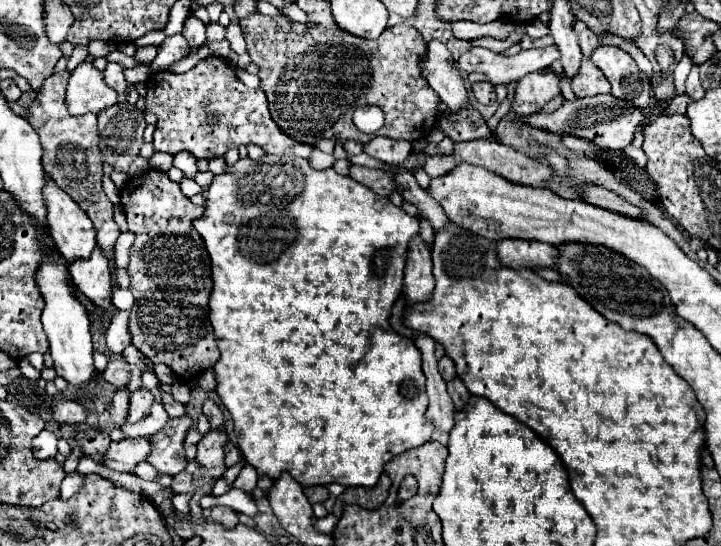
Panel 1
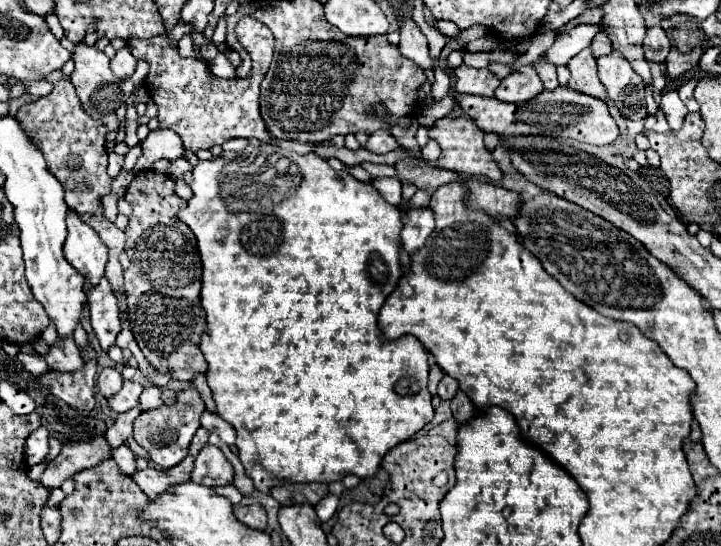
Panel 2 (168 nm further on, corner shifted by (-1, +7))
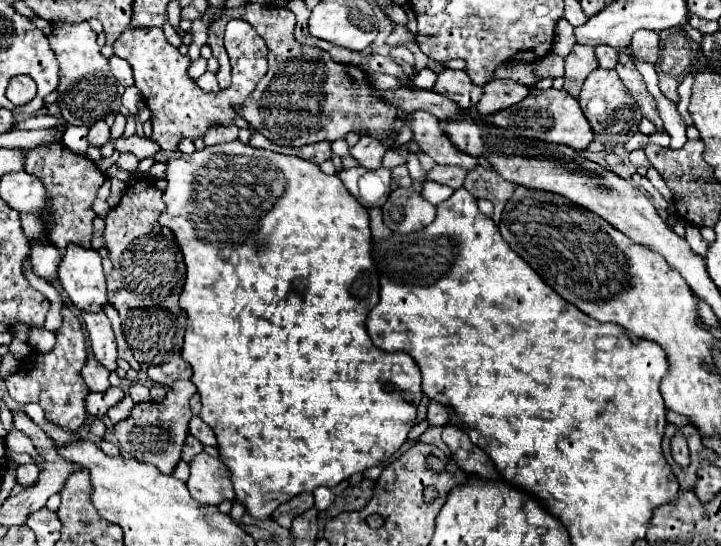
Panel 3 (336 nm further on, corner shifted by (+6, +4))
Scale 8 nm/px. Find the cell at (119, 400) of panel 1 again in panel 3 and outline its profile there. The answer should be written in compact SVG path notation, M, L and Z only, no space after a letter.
M87 356L87 364L81 372L83 372L83 380L91 392L105 392L111 386L109 384L109 370L103 368L95 360L95 356Z

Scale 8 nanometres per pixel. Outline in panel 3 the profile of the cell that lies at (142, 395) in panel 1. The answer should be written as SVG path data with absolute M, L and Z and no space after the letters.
M109 388L105 394L95 394L95 392L89 392L87 396L87 412L97 416L97 418L103 418L107 414L109 408L113 408L115 404L119 404L119 400L123 400L125 392L121 388Z

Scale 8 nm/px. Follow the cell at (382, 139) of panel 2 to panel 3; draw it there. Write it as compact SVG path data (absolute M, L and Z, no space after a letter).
M361 136L361 140L351 148L351 156L363 166L363 168L369 168L369 170L375 170L381 166L381 160L387 152L387 146L371 136Z

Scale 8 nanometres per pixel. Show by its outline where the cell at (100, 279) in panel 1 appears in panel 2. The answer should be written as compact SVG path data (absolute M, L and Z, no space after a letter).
M102 279L100 285L90 287L86 297L88 297L86 303L90 309L92 329L100 341L100 347L108 353L108 349L116 345L116 335L120 333L120 317L118 317L116 297L106 279Z

